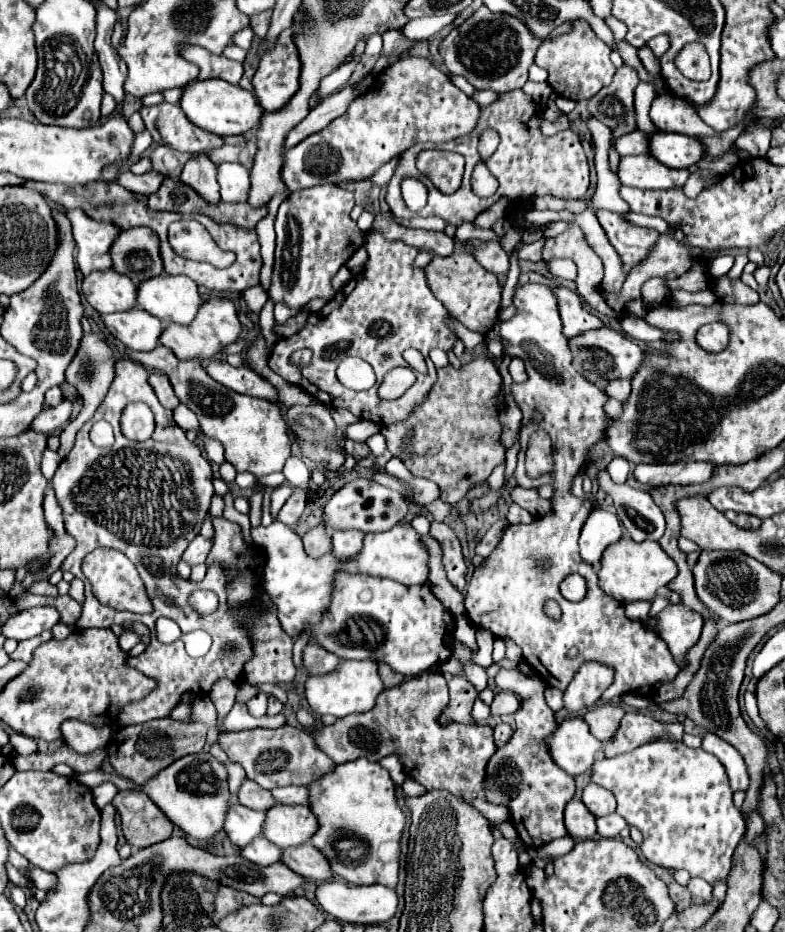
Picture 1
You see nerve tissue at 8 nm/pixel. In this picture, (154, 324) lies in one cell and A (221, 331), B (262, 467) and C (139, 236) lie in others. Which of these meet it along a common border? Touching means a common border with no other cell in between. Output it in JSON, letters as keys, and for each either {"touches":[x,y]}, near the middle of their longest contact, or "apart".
{"A":{"touches":[161,334]},"B":{"touches":[143,350]},"C":"apart"}

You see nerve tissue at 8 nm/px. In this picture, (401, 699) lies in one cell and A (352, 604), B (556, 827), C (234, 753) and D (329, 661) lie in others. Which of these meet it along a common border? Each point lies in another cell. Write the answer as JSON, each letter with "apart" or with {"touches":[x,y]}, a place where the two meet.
{"A":{"touches":[419,674]},"B":{"touches":[485,789]},"C":{"touches":[322,749]},"D":"apart"}

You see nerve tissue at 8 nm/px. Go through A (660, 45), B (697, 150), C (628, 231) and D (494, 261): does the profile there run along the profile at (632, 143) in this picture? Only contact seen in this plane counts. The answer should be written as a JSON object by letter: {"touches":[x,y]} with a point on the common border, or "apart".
{"A":"apart","B":{"touches":[649,143]},"C":"apart","D":"apart"}

